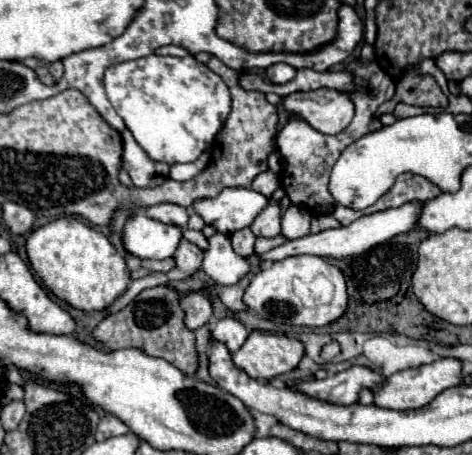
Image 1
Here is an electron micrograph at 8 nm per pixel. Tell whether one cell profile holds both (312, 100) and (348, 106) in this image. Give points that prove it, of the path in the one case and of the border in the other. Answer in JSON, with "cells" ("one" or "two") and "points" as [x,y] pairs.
{"cells":"one","points":[[329,108]]}

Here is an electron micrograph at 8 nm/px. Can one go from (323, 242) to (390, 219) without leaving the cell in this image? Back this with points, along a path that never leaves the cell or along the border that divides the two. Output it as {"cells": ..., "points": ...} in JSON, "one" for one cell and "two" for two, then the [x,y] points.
{"cells":"one","points":[[355,242]]}

